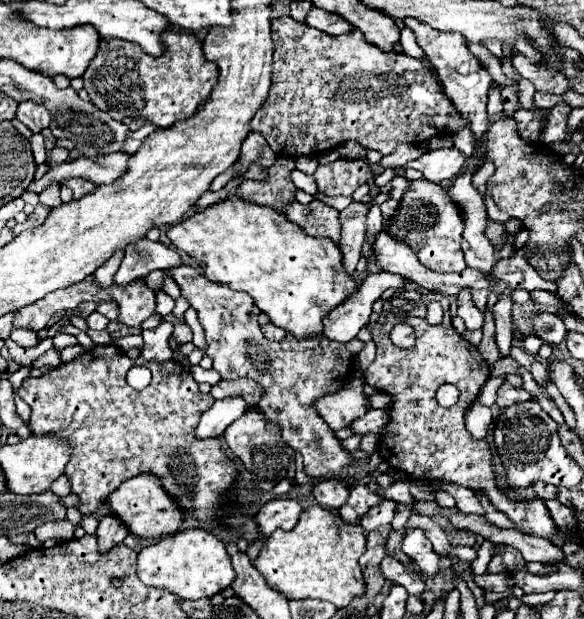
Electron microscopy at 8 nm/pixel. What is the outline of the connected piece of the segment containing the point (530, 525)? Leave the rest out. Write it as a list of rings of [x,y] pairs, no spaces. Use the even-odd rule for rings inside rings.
[[[429,292],[429,302],[431,300],[441,302],[445,312],[443,322],[437,326],[427,324],[427,320],[423,318],[395,316],[395,314],[387,316],[389,318],[387,324],[379,324],[379,322],[367,324],[377,344],[377,356],[363,372],[365,382],[375,390],[381,390],[391,396],[389,424],[379,434],[377,452],[385,462],[389,462],[393,470],[409,474],[407,478],[413,482],[429,482],[433,486],[441,482],[451,482],[451,484],[465,486],[475,494],[479,492],[487,496],[489,502],[499,512],[507,514],[519,526],[519,530],[539,538],[547,538],[555,534],[557,528],[541,498],[535,498],[531,502],[517,502],[499,490],[495,482],[493,462],[491,462],[495,454],[491,452],[487,440],[477,440],[467,432],[465,418],[463,418],[465,410],[477,400],[491,372],[479,350],[451,326],[449,298],[437,292]],[[399,322],[413,326],[417,334],[415,348],[401,350],[389,340],[391,328]],[[441,384],[453,384],[459,388],[459,400],[451,408],[443,408],[435,400],[435,392]]]

